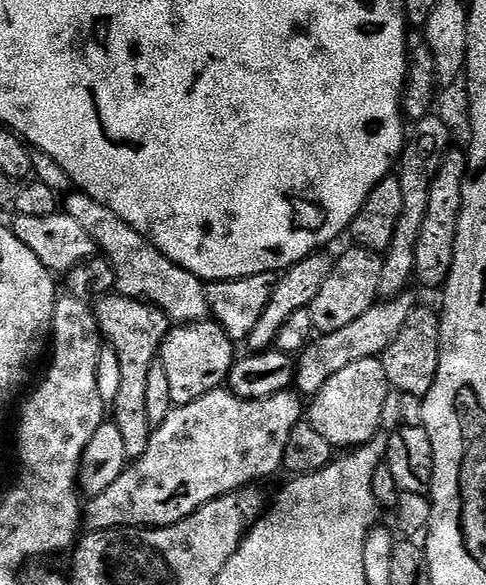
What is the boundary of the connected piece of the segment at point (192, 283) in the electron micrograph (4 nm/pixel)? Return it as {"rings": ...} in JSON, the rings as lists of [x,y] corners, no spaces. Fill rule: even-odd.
{"rings":[[[81,192],[65,195],[65,213],[72,216],[72,220],[80,220],[84,224],[84,232],[92,236],[95,247],[114,266],[115,284],[114,290],[123,298],[138,298],[142,302],[148,302],[151,306],[166,313],[166,317],[174,324],[189,324],[203,321],[209,315],[210,305],[206,295],[207,283],[196,277],[192,272],[180,268],[168,256],[161,254],[155,246],[151,246],[140,232],[133,230],[112,208],[104,208],[96,200]]]}

